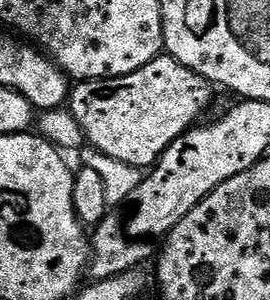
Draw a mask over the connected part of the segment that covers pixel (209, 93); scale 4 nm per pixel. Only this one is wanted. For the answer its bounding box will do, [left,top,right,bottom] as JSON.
[68,56,215,168]

